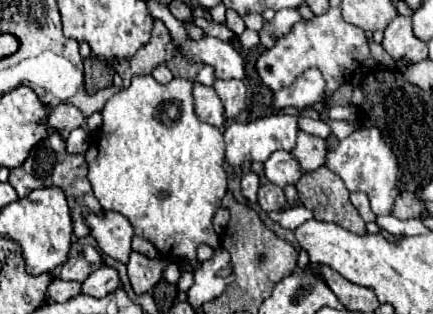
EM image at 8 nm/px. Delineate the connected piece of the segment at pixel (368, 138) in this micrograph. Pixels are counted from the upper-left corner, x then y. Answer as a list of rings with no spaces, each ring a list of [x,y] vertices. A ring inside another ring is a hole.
[[[359,128],[357,132],[341,140],[339,146],[327,154],[327,168],[341,176],[349,190],[367,192],[371,210],[375,214],[391,214],[395,196],[399,194],[399,166],[377,128]]]

